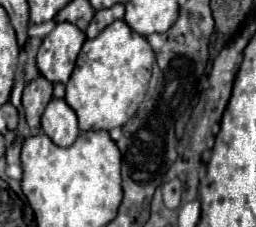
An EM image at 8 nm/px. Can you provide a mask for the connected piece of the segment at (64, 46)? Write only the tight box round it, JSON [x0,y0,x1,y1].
[37,23,85,83]

